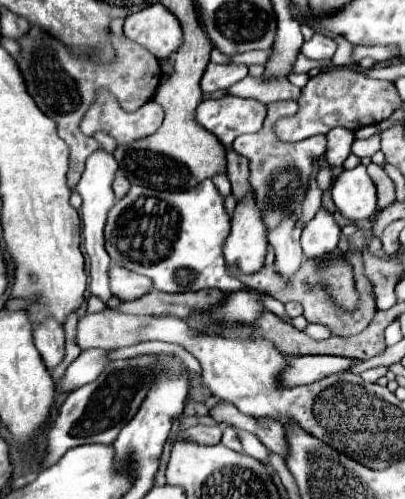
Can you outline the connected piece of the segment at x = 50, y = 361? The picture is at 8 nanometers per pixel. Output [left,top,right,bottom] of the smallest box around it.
[33,319,65,371]

